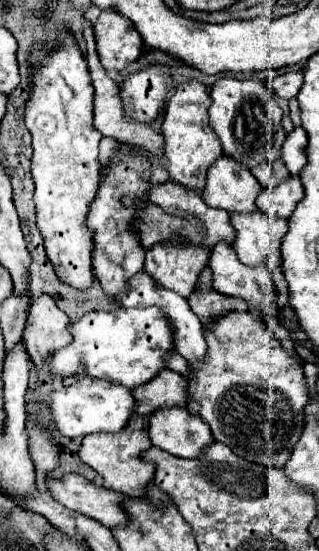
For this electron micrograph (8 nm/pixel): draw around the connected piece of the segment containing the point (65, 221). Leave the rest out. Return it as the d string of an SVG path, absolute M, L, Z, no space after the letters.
M68 27L56 31L58 39L50 51L44 47L32 49L30 53L30 99L26 101L24 121L32 133L32 179L36 183L34 203L36 203L36 223L44 237L46 253L54 263L56 275L78 289L88 289L94 281L92 271L92 231L86 227L86 215L90 201L96 195L100 183L100 163L98 163L98 143L102 133L94 127L94 87L88 73L86 57Z

